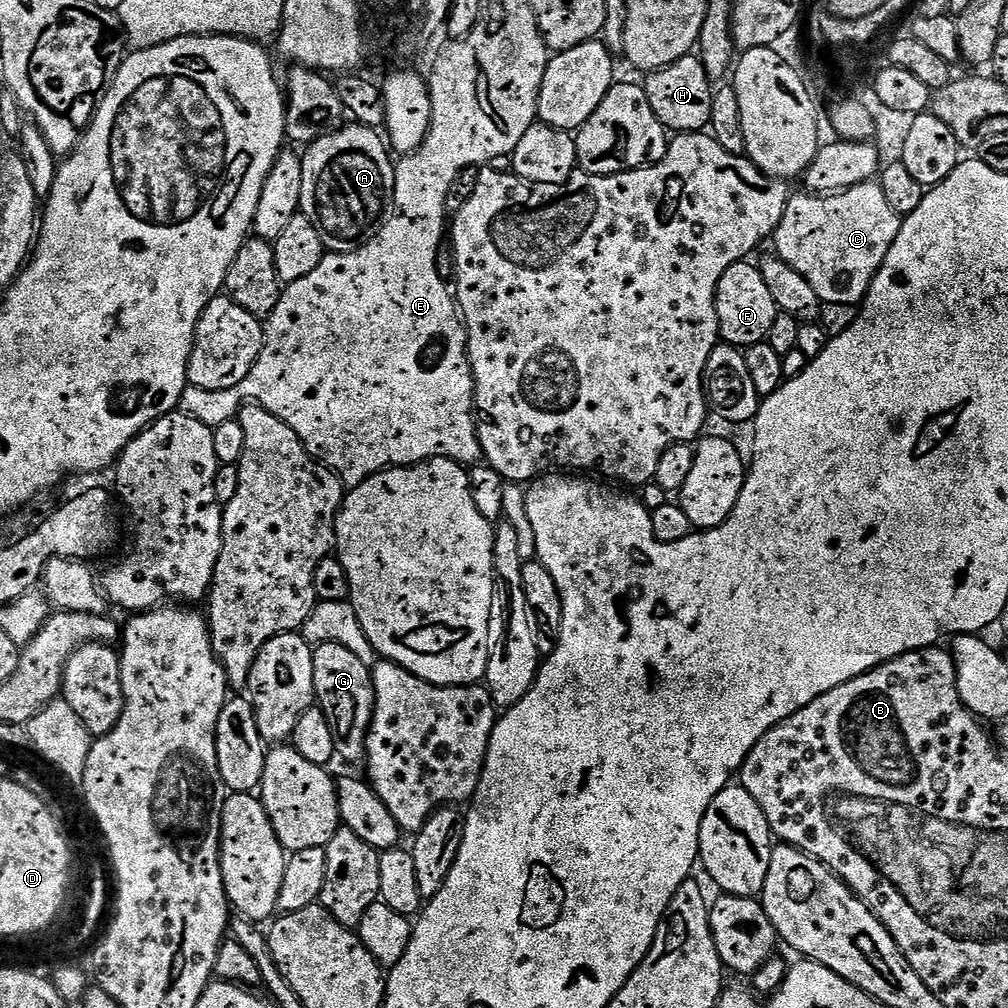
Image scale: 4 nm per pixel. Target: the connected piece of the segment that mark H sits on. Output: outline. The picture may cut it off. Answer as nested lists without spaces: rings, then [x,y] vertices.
[[[689,54],[673,64],[649,72],[645,80],[648,81],[643,81],[642,87],[646,90],[646,98],[650,98],[650,110],[654,110],[665,129],[676,134],[704,132],[711,125],[714,84],[708,79],[699,55]]]

